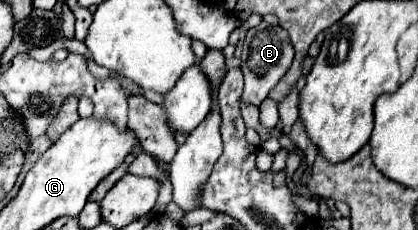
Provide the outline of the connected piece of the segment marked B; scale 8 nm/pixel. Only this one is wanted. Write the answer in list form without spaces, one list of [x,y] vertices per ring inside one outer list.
[[[261,21],[257,27],[247,31],[247,37],[243,41],[243,57],[241,57],[241,69],[245,73],[245,91],[243,91],[243,103],[249,105],[261,105],[269,91],[277,85],[277,81],[287,73],[293,61],[293,45],[289,41],[289,33],[279,25],[269,25]]]

